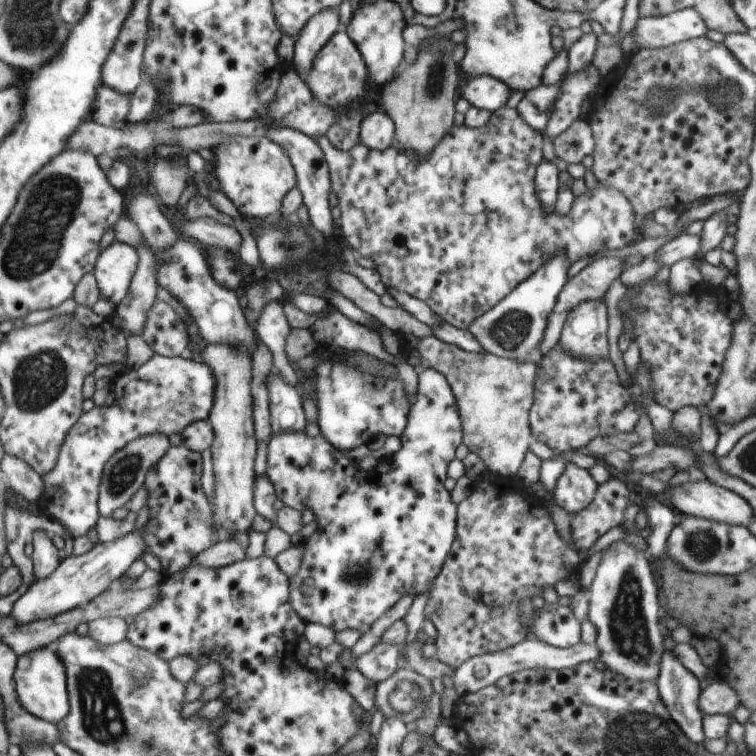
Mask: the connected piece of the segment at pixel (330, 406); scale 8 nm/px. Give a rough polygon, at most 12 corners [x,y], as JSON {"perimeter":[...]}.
{"perimeter":[[322,360],[321,435],[346,453],[402,436],[404,384]]}

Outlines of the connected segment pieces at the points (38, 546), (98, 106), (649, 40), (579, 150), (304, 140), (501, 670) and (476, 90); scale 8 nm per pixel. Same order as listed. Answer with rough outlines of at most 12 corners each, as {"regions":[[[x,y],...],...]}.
{"regions":[[[45,530],[34,534],[36,574],[52,576],[60,568],[62,550]],[[102,84],[93,119],[127,123],[132,96]],[[695,7],[639,18],[638,49],[658,49],[706,37]],[[587,119],[574,121],[553,140],[568,164],[592,155],[596,142]],[[274,124],[265,135],[294,161],[316,230],[329,237],[331,176],[312,137]],[[528,635],[455,669],[460,697],[514,672],[558,671],[598,659],[596,643],[556,648]],[[468,77],[461,98],[493,113],[511,93],[496,77]]]}

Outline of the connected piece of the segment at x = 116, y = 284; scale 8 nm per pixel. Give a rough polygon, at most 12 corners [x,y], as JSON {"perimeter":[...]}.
{"perimeter":[[116,240],[94,273],[104,299],[128,298],[139,250]]}

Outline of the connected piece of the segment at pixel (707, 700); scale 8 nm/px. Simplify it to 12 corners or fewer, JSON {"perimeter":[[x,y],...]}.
{"perimeter":[[718,681],[701,689],[704,715],[732,715],[741,701]]}

